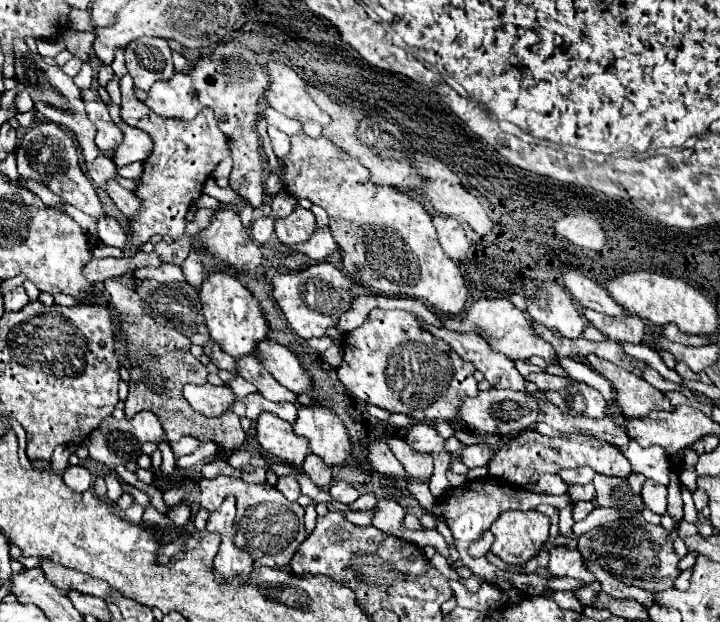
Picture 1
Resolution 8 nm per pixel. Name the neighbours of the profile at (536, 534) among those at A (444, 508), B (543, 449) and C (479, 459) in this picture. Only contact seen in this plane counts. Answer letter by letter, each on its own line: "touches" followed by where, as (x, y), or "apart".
A: touches (509, 510)
B: apart
C: apart

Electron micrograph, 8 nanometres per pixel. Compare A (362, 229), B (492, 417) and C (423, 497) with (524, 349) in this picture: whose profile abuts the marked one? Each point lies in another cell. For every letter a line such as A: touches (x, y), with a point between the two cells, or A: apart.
A: touches (464, 309)
B: apart
C: apart

